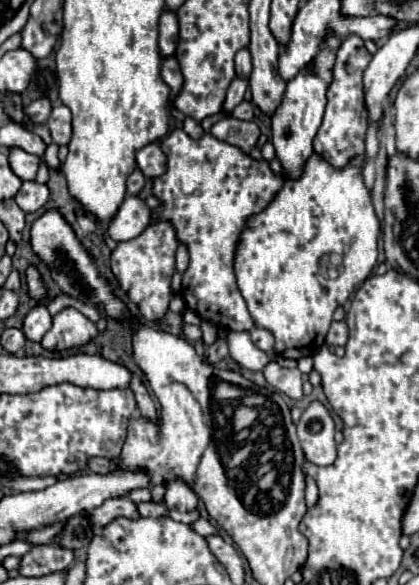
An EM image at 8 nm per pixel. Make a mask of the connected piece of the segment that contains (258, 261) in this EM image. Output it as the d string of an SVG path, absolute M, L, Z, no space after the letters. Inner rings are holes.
M313 154L313 156L309 158L309 162L305 164L303 176L301 176L299 180L285 180L285 184L283 184L283 188L279 190L279 194L275 196L275 200L273 200L263 212L259 212L257 216L253 216L253 218L249 220L249 224L247 224L243 236L241 236L241 242L239 242L239 246L237 246L237 258L235 258L235 274L237 274L239 290L241 290L247 306L249 306L249 312L251 312L251 316L253 316L253 320L255 320L255 326L267 328L267 330L273 332L273 336L275 336L275 350L277 350L277 354L283 356L283 358L293 358L293 360L297 360L297 358L301 358L301 356L311 356L311 354L315 354L317 348L323 344L323 336L327 334L329 324L333 322L333 312L335 312L335 308L347 302L349 294L351 294L353 290L357 290L357 286L363 284L363 280L369 276L369 272L371 272L371 270L375 268L375 264L377 264L379 220L377 220L377 216L375 216L375 210L373 210L373 204L371 204L371 198L369 198L369 190L365 188L363 178L361 178L363 162L365 162L363 156L357 156L357 158L353 158L353 160L349 162L349 166L345 166L343 170L335 170L335 168L333 168L331 164L327 164L321 156ZM331 254L335 254L335 256L341 258L341 264L335 264L335 266L333 266L333 274L321 268L323 258L325 258L325 256L331 256Z

